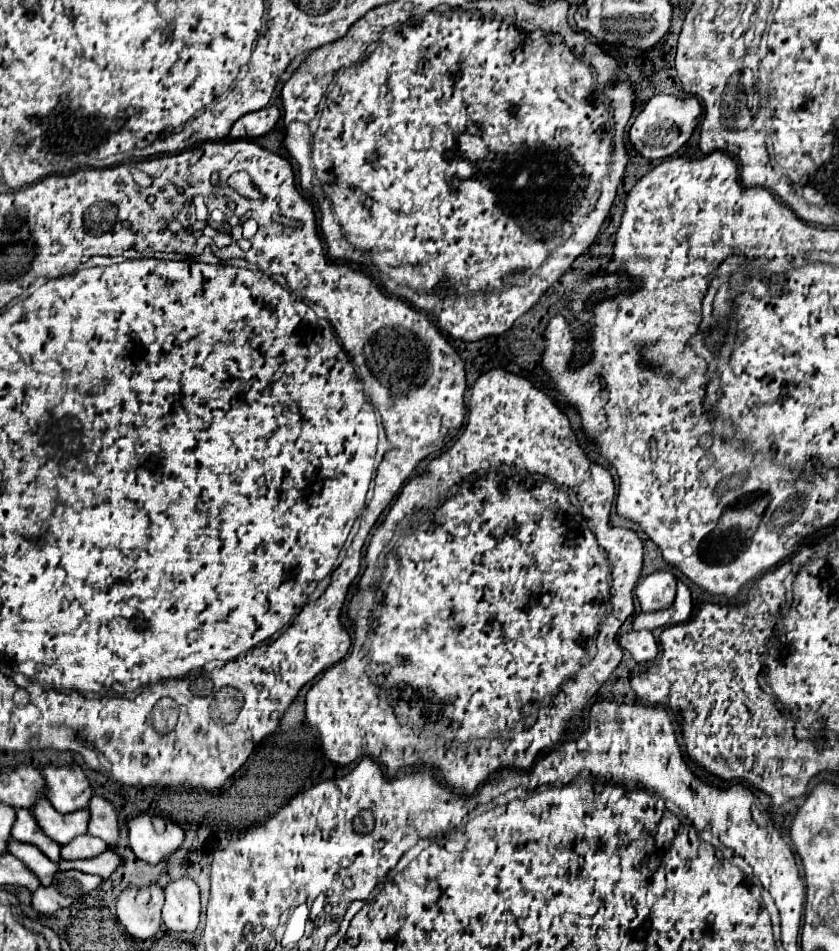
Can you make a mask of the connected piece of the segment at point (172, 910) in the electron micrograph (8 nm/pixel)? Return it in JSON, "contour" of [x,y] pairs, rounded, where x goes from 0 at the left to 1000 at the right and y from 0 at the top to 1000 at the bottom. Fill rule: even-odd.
{"contour":[[[213,924],[197,933],[194,971],[209,981],[232,981],[240,962],[237,933],[230,924]]]}

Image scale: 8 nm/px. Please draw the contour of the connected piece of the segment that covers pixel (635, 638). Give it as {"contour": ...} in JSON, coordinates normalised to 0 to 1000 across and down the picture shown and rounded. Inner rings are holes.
{"contour":[[[750,664],[738,670],[738,678],[747,682],[757,695],[776,695],[783,691],[783,674],[776,664]]]}

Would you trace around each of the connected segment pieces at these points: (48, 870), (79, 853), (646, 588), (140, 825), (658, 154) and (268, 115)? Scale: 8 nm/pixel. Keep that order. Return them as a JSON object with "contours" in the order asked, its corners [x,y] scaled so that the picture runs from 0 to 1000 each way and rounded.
{"contours":[[[[11,886],[11,897],[15,897],[20,903],[25,903],[46,924],[51,933],[58,933],[66,926],[66,918],[70,916],[68,907],[61,907],[61,903],[56,903],[56,899],[51,899],[44,891],[37,891],[32,886]]],[[[94,878],[85,886],[75,889],[73,903],[75,905],[92,905],[92,903],[108,903],[113,899],[120,899],[128,895],[128,889],[111,878]]],[[[781,600],[764,609],[757,617],[757,626],[764,634],[766,645],[790,642],[800,638],[800,634],[805,632],[805,617],[807,609],[795,600]]],[[[166,857],[156,861],[151,868],[154,868],[154,891],[166,903],[180,910],[190,910],[194,903],[206,899],[221,884],[221,874],[204,861],[199,863],[194,876],[185,872],[180,857]]],[[[781,100],[754,127],[750,136],[750,146],[769,167],[793,167],[802,163],[824,144],[828,131],[833,129],[833,123],[836,110],[828,102],[809,104],[805,100]]],[[[321,110],[313,117],[302,117],[299,121],[290,121],[290,125],[282,125],[282,129],[278,129],[273,138],[273,146],[311,144],[325,136],[330,125],[333,125],[333,115],[328,110]]]]}

